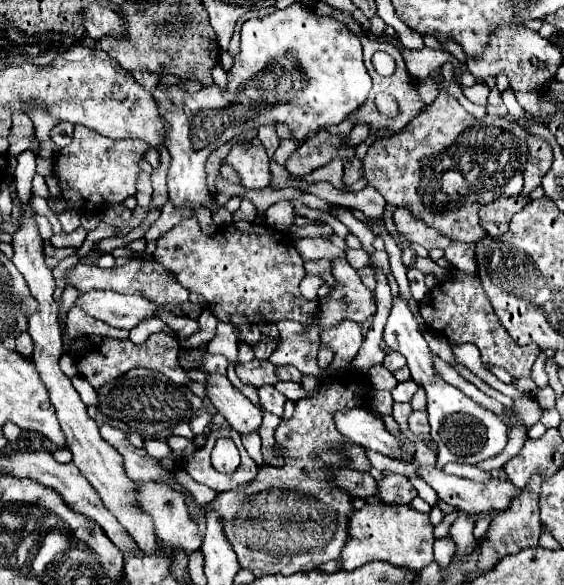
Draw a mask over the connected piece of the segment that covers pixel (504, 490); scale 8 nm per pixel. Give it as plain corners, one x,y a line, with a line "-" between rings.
424,467
424,469
420,469
420,475
438,493
438,497
442,501
460,509
466,515
482,515
482,513
504,511
522,493
522,489
518,489
510,481
500,481
494,477
488,483
476,483
476,481
468,481
468,479
462,479
456,475
446,475
444,471
436,471
436,467

